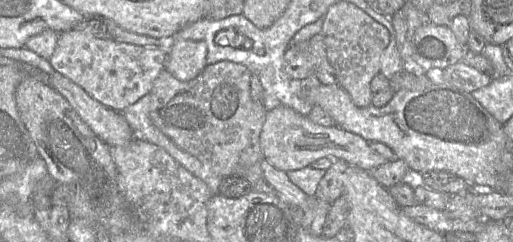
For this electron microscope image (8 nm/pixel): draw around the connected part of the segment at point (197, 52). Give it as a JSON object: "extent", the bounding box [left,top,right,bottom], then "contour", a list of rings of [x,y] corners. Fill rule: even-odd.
{"extent":[165,34,207,82],"contour":[[[175,34],[171,39],[165,70],[183,82],[195,79],[207,65],[206,43],[177,38]]]}

